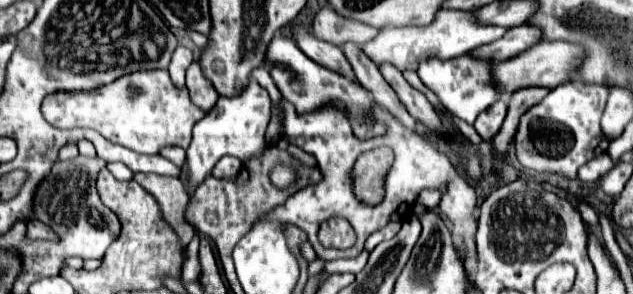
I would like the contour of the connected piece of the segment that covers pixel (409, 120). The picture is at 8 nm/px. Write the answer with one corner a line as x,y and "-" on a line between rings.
352,42
344,44
344,54
356,72
358,82
372,94
372,98
376,98
376,102
380,106
384,106
404,128
416,132
418,122
408,114
408,110
398,100
392,86
384,80
380,70
376,66
372,66
372,62
368,62
368,58
364,58
364,54
360,54
360,46
352,44

